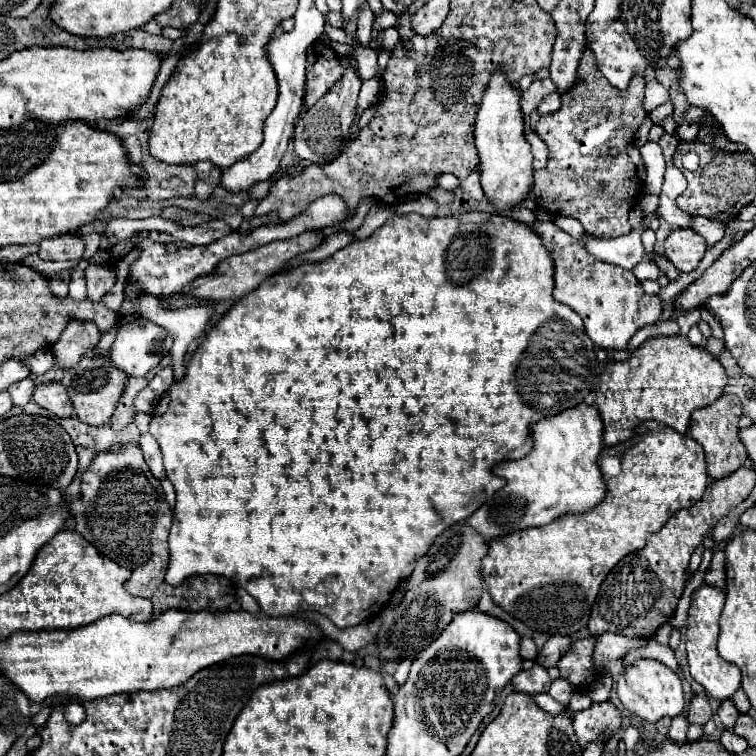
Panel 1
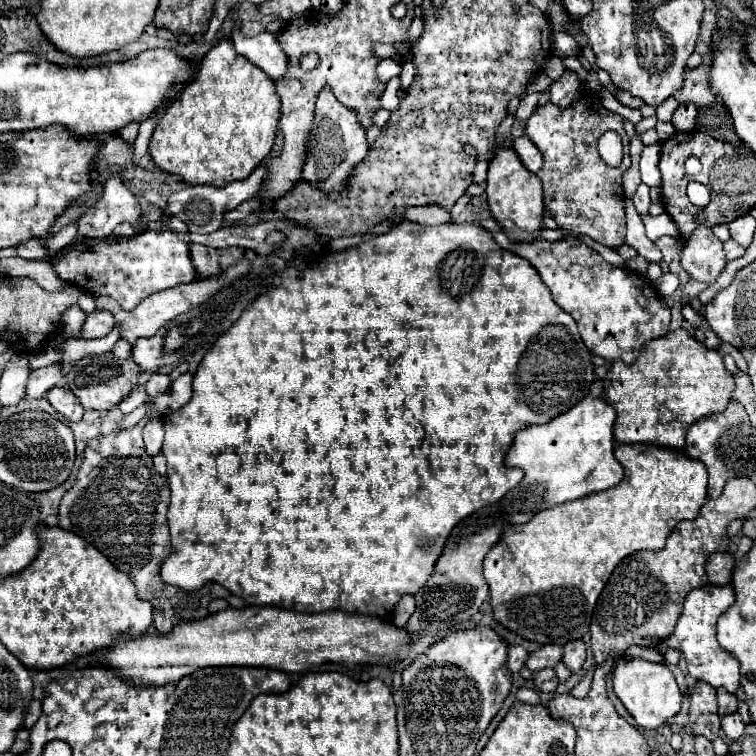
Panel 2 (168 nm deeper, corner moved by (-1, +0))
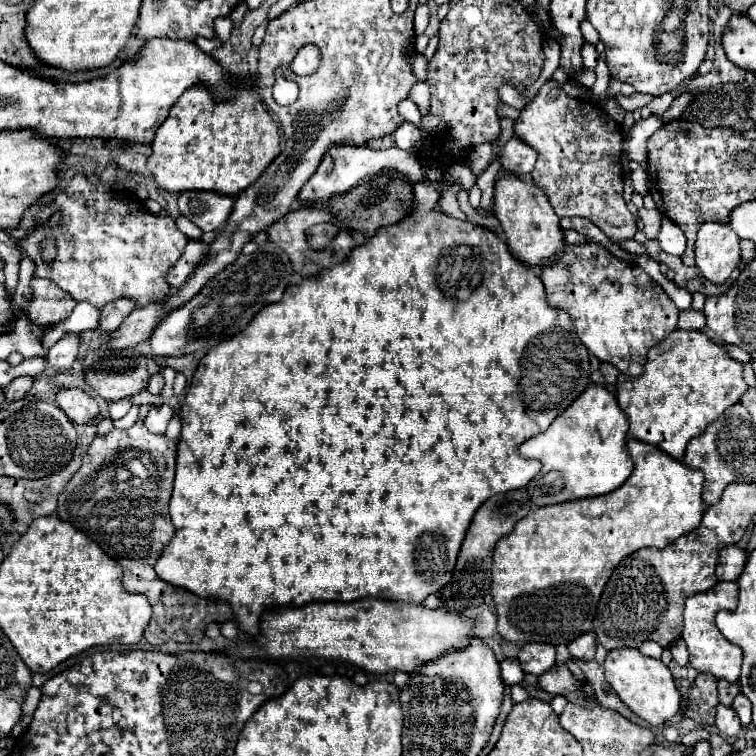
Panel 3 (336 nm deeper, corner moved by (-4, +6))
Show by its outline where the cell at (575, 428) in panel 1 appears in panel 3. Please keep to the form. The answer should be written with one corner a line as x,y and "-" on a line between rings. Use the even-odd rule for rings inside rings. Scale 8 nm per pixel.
601,385
587,387
547,431
527,439
525,445
519,447
523,457
543,463
543,469
527,485
531,507
537,509
583,497
597,497
623,485
633,471
633,461
625,447
627,429
627,415
619,409
615,395

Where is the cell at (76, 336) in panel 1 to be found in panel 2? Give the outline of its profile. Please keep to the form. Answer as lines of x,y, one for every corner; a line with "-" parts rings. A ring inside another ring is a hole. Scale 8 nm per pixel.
96,309
94,313
88,315
84,327
82,327
82,333
84,333
84,339
98,339
98,337
106,337
112,329
114,329
116,321
114,321
114,315
106,309

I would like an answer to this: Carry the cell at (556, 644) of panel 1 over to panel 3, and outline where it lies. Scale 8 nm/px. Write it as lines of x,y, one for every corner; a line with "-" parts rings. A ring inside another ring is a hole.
527,643
519,651
517,661
521,663
525,673
541,675
555,665
555,647
553,645
543,645
543,643

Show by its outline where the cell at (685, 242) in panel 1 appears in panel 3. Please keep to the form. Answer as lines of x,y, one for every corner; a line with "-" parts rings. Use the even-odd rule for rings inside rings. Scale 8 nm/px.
705,223
699,229
695,241
695,263
705,279
717,285
725,283
739,261
739,237
729,225

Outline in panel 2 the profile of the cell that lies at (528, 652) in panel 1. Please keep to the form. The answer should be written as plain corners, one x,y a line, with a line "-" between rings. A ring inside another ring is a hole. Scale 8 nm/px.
520,645
510,647
510,649
508,649
508,669
510,669
512,673
518,673
518,671
524,667
526,657
528,657
528,651
526,651
524,647
520,647

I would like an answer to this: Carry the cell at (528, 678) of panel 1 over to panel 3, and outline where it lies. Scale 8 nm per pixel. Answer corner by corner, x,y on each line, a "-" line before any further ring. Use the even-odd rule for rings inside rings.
553,665
547,673
539,675
539,685
553,695
565,695
569,697
571,703
579,703
579,699
583,699
581,695
581,687
575,677
569,673
567,665

